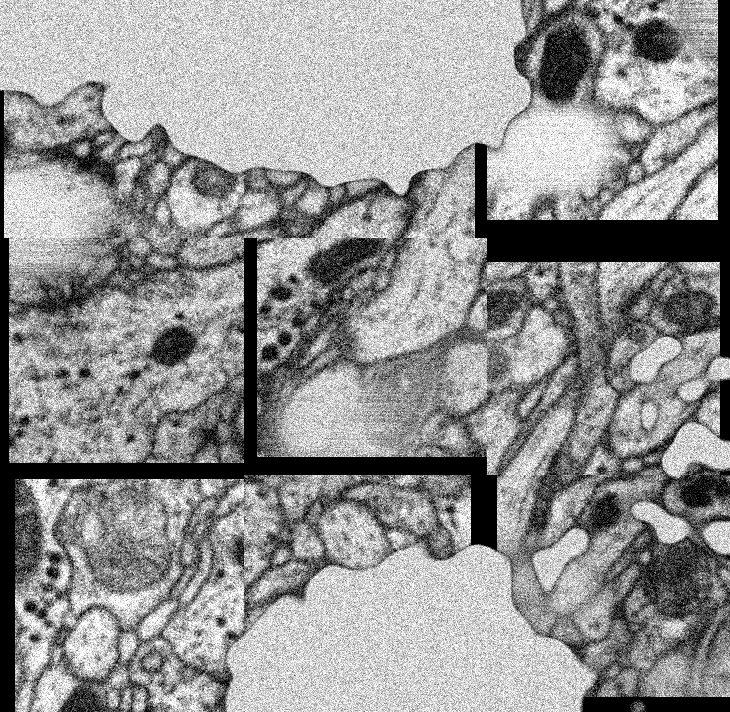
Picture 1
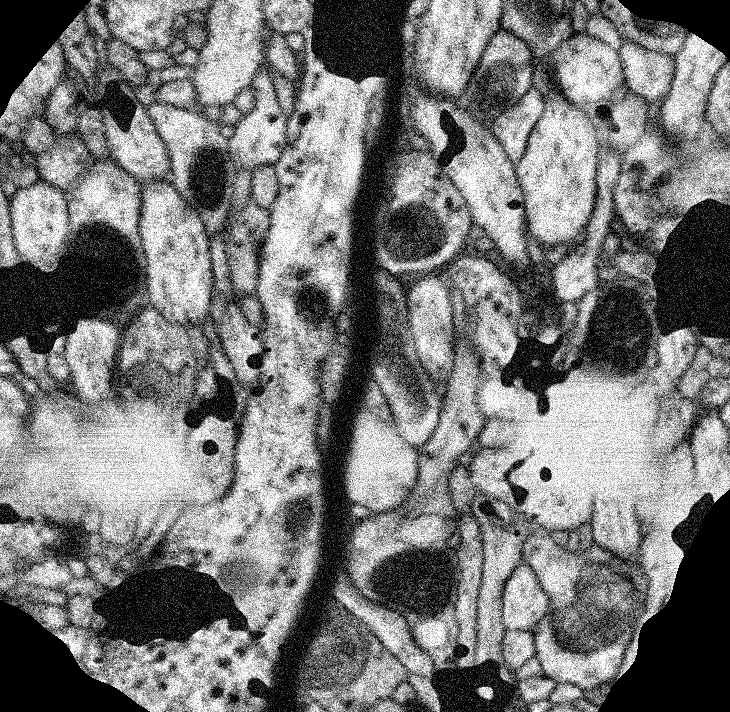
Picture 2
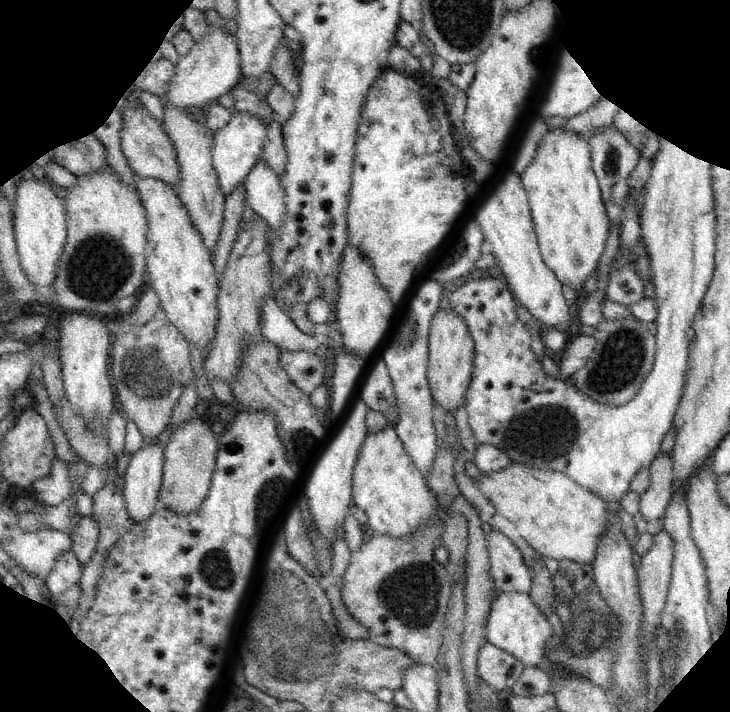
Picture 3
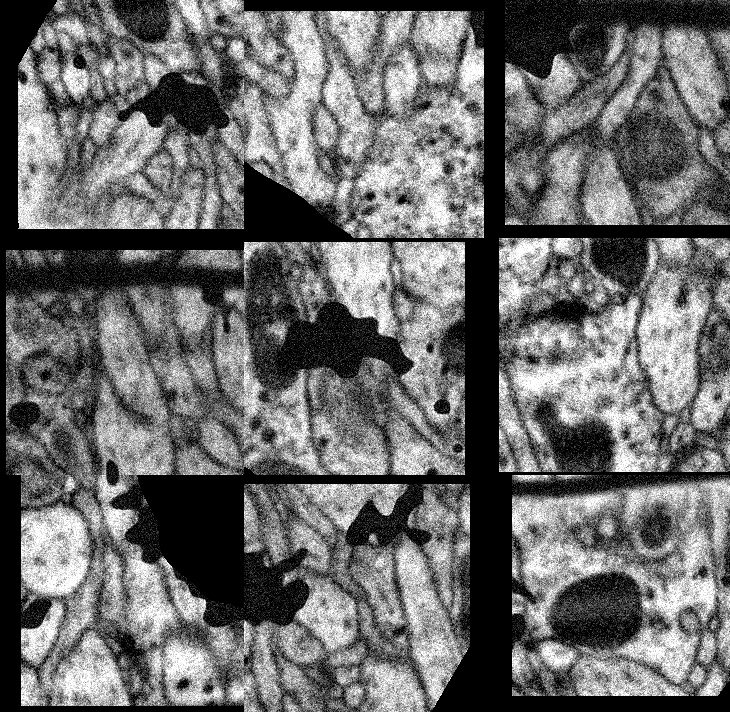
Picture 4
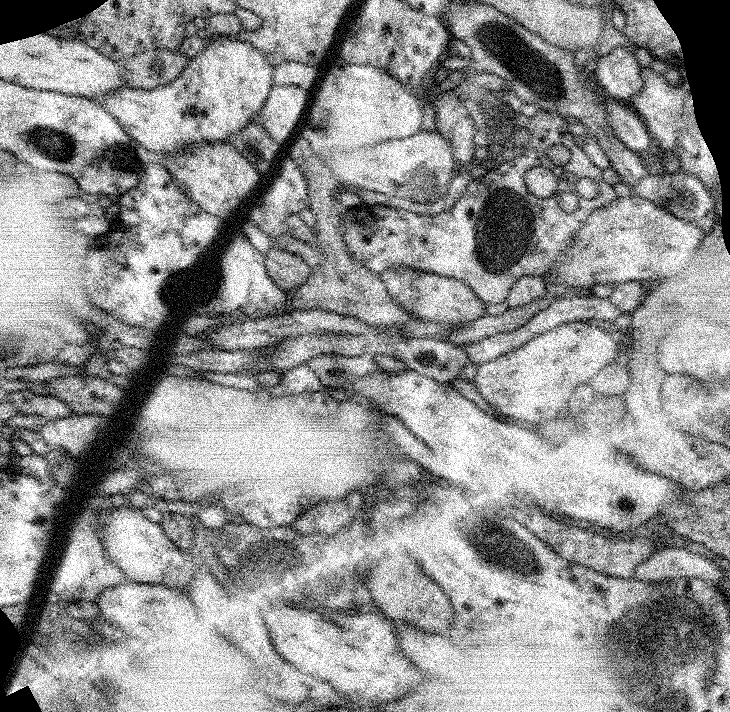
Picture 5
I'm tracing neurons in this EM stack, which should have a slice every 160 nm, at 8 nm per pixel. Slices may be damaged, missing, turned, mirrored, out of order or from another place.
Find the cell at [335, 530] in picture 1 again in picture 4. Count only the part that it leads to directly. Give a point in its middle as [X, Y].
[358, 495]

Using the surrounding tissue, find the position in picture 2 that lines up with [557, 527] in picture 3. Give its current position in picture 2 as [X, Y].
[561, 510]

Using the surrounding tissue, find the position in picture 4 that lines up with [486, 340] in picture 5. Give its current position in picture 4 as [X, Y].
[231, 452]

